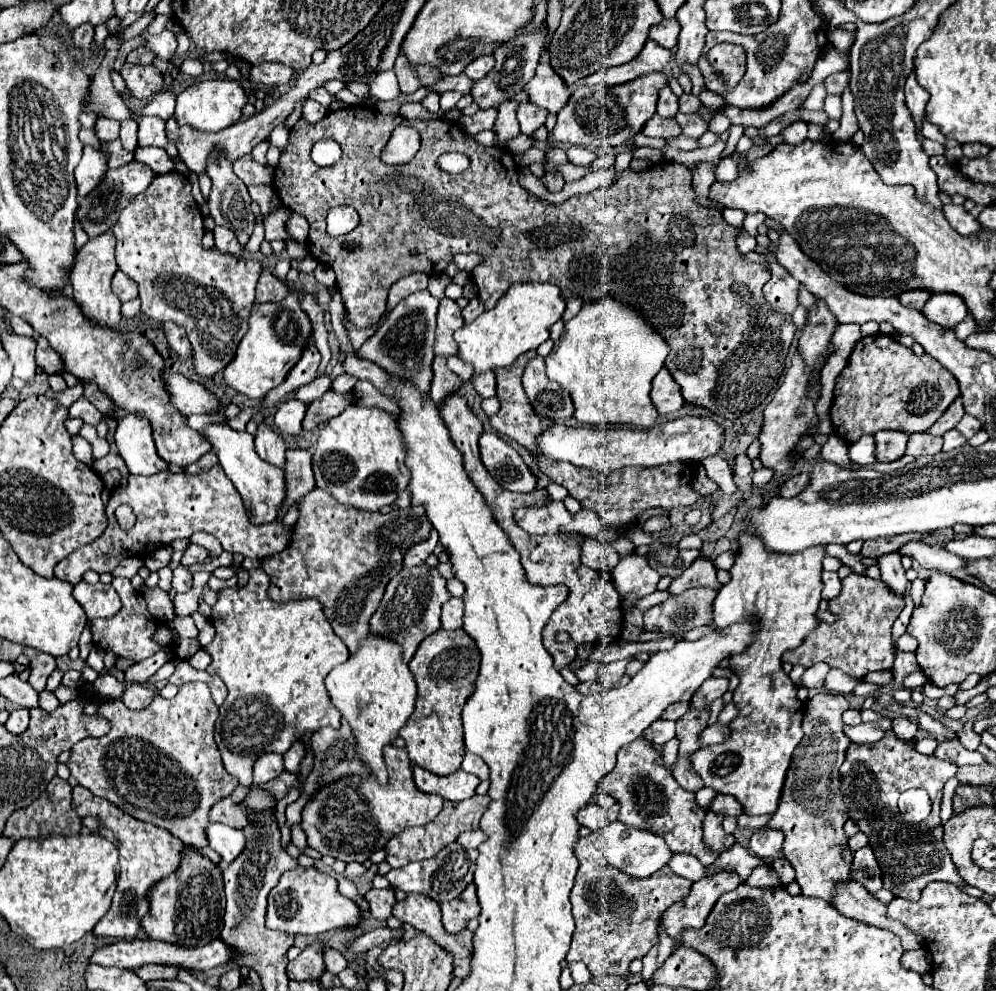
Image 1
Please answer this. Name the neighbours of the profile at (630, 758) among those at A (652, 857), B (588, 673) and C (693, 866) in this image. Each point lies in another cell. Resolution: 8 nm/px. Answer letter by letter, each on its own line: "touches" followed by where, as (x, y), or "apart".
A: touches (648, 830)
B: apart
C: touches (693, 855)

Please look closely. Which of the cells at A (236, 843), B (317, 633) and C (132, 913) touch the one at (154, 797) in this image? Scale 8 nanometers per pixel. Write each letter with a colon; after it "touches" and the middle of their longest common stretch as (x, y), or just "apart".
A: touches (205, 833)
B: touches (220, 749)
C: touches (140, 819)

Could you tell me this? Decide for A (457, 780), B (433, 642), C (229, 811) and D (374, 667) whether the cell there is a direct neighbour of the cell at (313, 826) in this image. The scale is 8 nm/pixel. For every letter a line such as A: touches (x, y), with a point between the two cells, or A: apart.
A: touches (421, 790)
B: touches (408, 756)
C: apart
D: touches (385, 767)

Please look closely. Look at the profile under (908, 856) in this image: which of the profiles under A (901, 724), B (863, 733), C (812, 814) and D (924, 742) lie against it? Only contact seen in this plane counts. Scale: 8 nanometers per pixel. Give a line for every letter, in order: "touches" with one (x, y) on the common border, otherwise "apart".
A: touches (899, 737)
B: touches (873, 742)
C: touches (840, 782)
D: touches (920, 751)

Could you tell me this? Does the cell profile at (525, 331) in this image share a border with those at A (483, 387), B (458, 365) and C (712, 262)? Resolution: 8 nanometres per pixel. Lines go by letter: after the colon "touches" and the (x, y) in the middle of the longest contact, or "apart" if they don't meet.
A: touches (484, 372)
B: touches (467, 363)
C: touches (528, 282)

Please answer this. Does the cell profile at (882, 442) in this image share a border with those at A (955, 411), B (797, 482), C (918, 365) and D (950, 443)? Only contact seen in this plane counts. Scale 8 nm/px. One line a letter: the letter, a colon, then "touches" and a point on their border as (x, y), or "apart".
A: apart
B: apart
C: touches (892, 430)
D: apart

